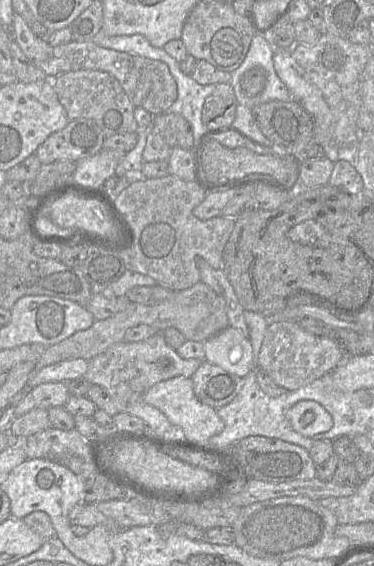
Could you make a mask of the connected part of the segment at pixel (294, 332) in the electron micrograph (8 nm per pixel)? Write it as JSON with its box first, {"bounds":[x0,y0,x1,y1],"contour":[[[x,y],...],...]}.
{"bounds":[256,319,345,391],"contour":[[[274,319],[269,320],[256,367],[264,371],[278,386],[292,391],[330,373],[345,357],[336,341],[312,334],[302,329],[296,321]]]}

